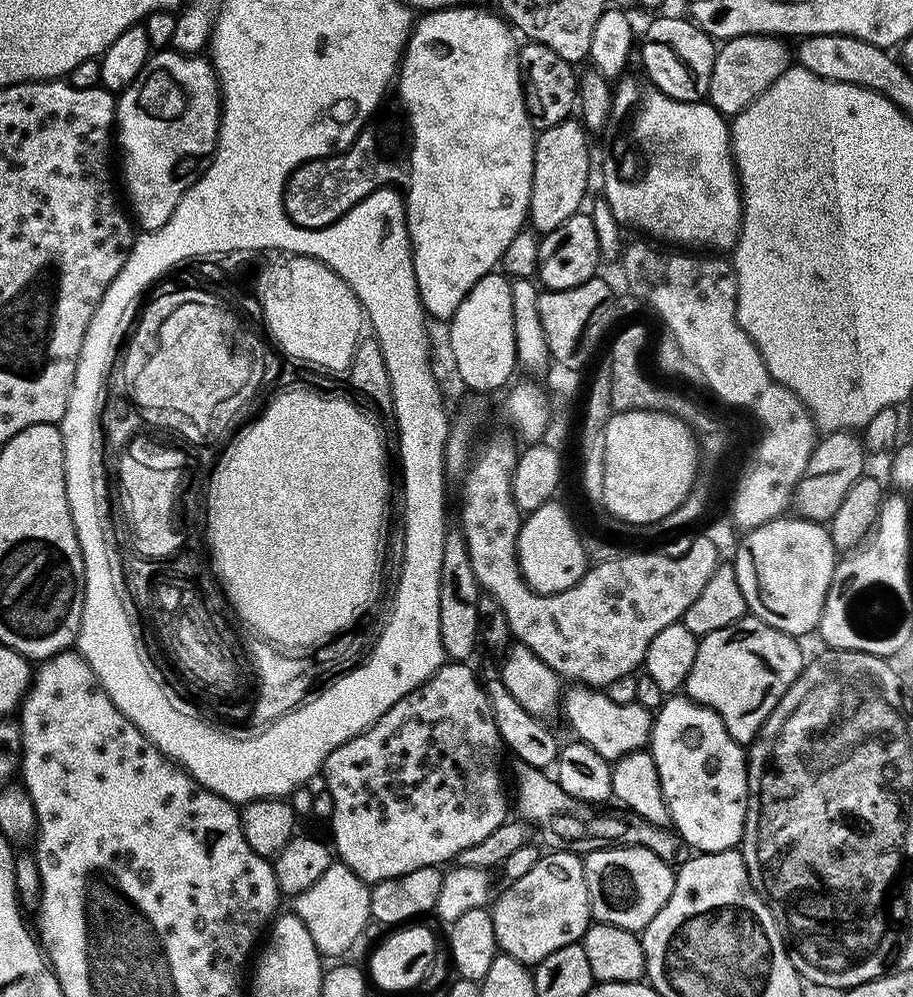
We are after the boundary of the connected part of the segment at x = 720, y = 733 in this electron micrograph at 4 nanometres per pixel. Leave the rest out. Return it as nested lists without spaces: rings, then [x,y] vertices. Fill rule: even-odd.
[[[669,695],[652,721],[650,751],[658,766],[666,806],[672,815],[671,827],[688,843],[689,849],[702,853],[736,848],[744,838],[748,809],[748,758],[745,749],[728,733],[717,712],[689,700],[687,695]]]

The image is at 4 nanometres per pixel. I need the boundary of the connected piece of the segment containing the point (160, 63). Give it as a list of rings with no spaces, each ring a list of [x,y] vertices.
[[[173,50],[153,51],[148,57],[146,66],[142,66],[138,78],[134,78],[134,82],[130,82],[130,86],[119,93],[116,101],[114,140],[118,145],[118,168],[119,171],[120,168],[124,171],[124,188],[128,191],[128,200],[126,196],[127,207],[130,209],[135,223],[143,231],[153,232],[162,226],[166,226],[170,214],[174,214],[174,206],[178,206],[178,202],[182,202],[182,194],[186,194],[186,190],[190,190],[190,186],[194,186],[196,179],[207,170],[208,165],[212,163],[212,155],[216,152],[216,139],[220,133],[220,81],[216,79],[215,67],[207,59],[204,61],[204,58],[200,54],[184,55]]]

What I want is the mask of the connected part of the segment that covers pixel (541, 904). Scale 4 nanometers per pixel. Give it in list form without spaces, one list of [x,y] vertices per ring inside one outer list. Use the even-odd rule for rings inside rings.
[[[563,850],[549,853],[541,855],[534,870],[511,881],[490,908],[497,949],[527,966],[535,966],[542,958],[554,954],[554,950],[562,950],[562,946],[583,941],[584,931],[592,920],[583,859],[577,853]]]

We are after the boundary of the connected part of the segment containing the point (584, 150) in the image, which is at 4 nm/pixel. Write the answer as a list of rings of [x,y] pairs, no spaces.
[[[569,118],[543,129],[534,146],[534,178],[530,186],[530,206],[527,223],[537,234],[553,232],[575,212],[585,207],[584,195],[588,192],[588,171],[592,160],[588,157],[589,133],[579,119]]]

